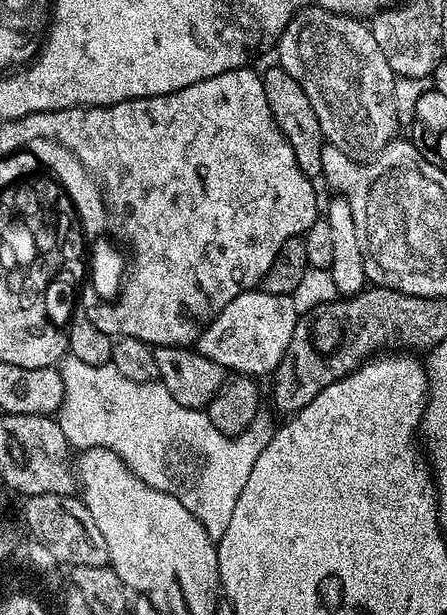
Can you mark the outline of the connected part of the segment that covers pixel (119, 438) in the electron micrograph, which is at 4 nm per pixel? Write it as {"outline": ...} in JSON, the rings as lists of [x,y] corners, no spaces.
{"outline":[[[71,356],[59,363],[62,376],[64,403],[58,411],[58,421],[62,428],[62,436],[66,436],[69,447],[81,450],[109,450],[135,472],[150,488],[158,488],[170,496],[174,496],[192,512],[196,519],[206,528],[213,540],[219,540],[222,532],[230,528],[230,516],[234,516],[234,507],[238,504],[238,496],[242,496],[242,488],[246,488],[246,480],[254,469],[254,460],[270,444],[277,432],[277,423],[272,423],[273,415],[261,412],[254,416],[250,428],[236,438],[227,438],[214,424],[210,424],[210,416],[204,410],[186,408],[170,396],[163,382],[135,382],[126,380],[118,368],[111,364],[99,366],[86,364]]]}

